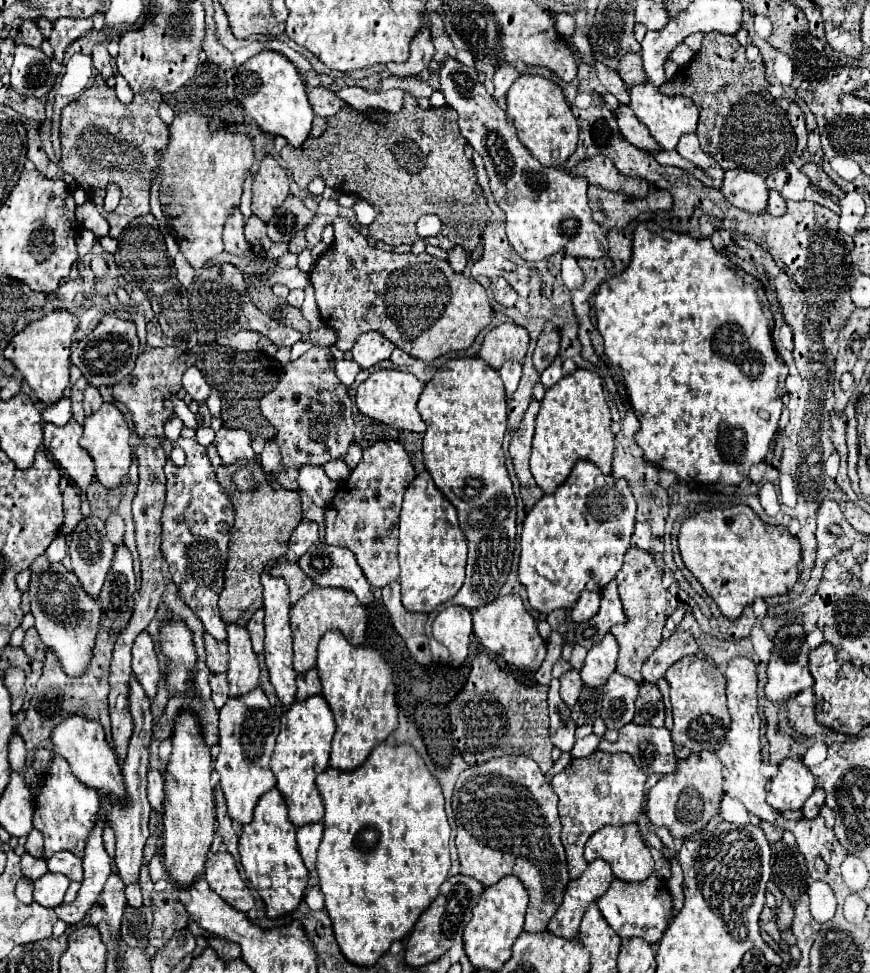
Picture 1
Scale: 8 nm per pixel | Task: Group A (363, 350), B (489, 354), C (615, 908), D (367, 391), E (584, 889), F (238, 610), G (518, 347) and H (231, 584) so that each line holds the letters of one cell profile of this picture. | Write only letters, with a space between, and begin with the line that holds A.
A
B G
C
D
E
F H

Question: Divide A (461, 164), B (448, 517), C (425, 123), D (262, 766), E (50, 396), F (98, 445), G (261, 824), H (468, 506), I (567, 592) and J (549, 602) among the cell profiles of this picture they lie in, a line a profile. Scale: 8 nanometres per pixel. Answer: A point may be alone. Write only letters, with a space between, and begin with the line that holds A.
A C
B
D
E
F
G
H
I J

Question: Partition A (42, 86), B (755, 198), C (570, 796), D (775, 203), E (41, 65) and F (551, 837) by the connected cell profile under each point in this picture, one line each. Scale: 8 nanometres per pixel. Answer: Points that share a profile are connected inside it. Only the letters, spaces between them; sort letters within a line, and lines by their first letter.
A E
B
C
D
F

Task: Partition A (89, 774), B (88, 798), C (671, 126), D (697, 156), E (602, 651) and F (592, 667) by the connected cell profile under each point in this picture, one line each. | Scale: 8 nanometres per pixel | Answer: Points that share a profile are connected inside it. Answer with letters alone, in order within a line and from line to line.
A
B
C
D
E F

